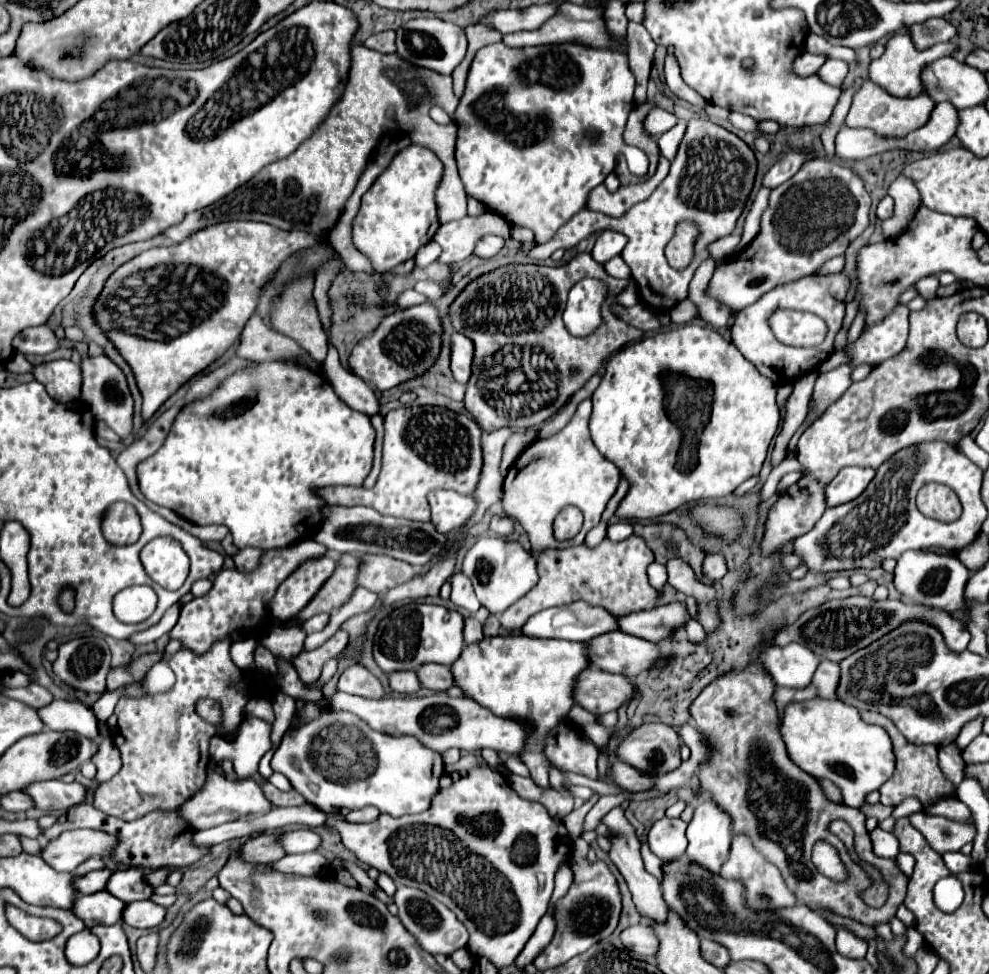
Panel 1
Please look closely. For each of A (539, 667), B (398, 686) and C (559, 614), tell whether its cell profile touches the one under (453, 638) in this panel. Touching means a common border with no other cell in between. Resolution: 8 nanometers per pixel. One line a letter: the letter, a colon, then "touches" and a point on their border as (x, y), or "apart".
A: touches (459, 656)
B: touches (401, 670)
C: apart

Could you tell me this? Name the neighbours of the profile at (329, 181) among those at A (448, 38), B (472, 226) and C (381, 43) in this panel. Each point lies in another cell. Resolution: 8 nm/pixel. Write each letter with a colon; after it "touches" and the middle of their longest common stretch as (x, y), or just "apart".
A: touches (420, 65)
B: touches (454, 219)
C: touches (377, 50)

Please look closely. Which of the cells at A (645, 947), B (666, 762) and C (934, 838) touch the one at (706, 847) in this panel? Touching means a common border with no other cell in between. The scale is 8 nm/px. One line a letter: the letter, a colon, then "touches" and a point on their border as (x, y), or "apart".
A: apart
B: apart
C: apart

